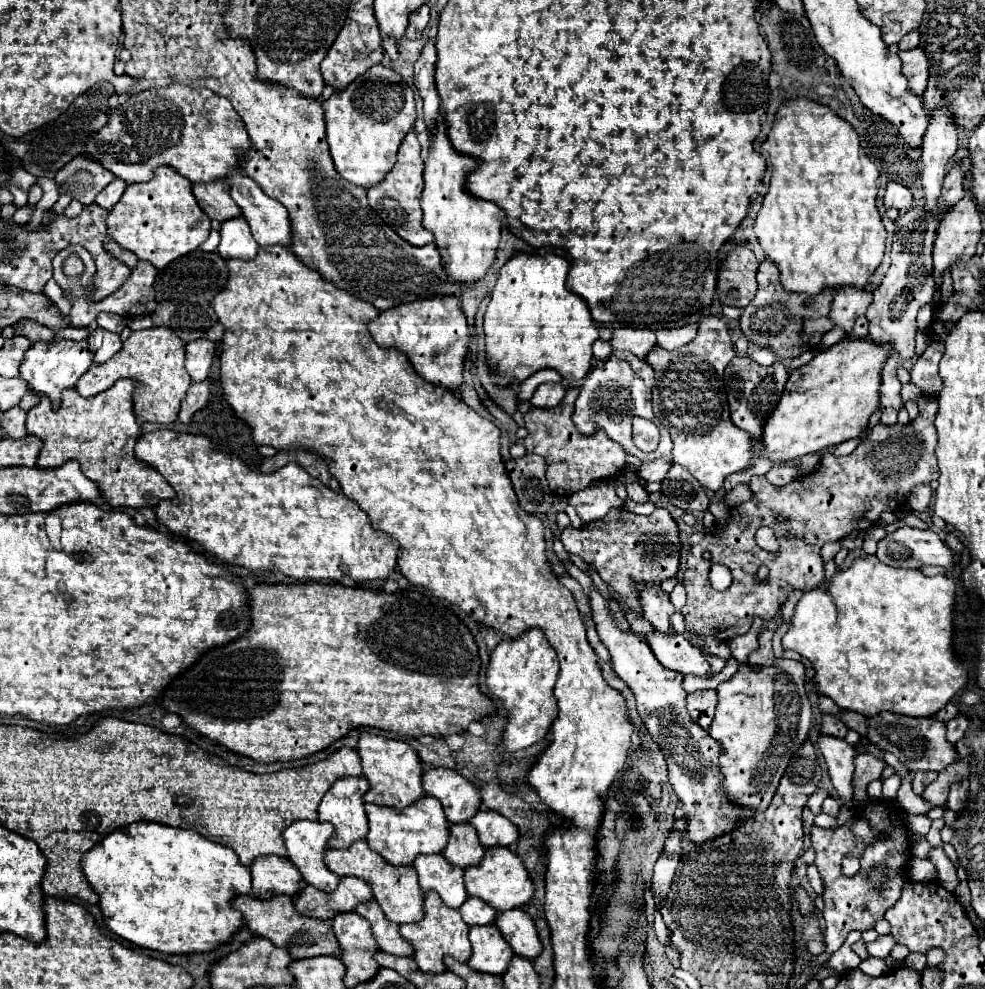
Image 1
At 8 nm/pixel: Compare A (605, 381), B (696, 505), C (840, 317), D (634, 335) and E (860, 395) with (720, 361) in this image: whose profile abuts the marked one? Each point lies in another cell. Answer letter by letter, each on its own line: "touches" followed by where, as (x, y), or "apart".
A: touches (651, 388)
B: touches (693, 476)
C: apart
D: touches (649, 350)
E: touches (751, 449)

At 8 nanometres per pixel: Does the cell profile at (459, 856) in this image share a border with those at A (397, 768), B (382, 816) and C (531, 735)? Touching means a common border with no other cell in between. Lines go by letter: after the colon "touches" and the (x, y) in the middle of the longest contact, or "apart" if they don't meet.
A: apart
B: touches (448, 838)
C: apart

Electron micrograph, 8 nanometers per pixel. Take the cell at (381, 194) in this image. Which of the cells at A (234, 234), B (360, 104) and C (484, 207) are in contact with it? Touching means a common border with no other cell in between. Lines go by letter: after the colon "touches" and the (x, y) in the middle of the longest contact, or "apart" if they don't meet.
A: apart
B: touches (394, 161)
C: touches (420, 202)

